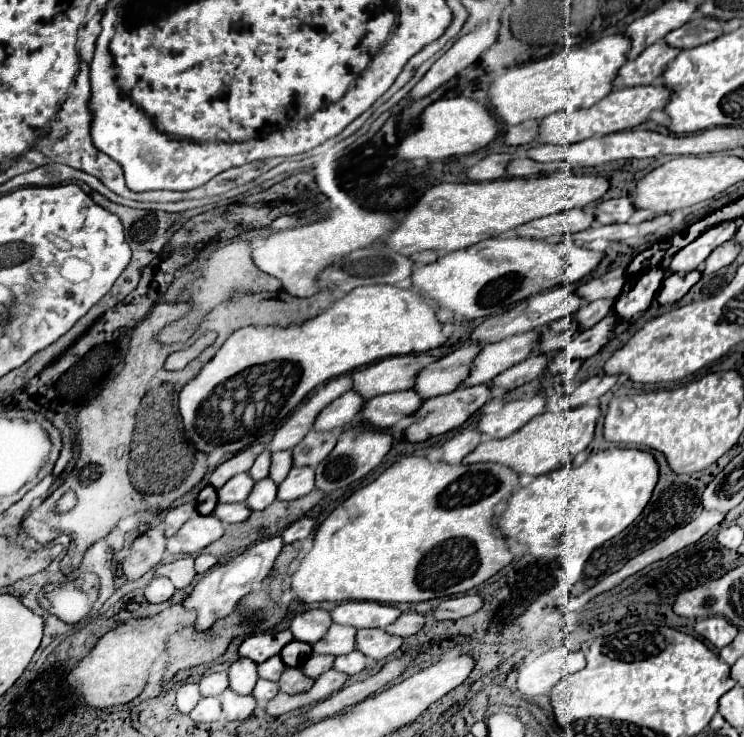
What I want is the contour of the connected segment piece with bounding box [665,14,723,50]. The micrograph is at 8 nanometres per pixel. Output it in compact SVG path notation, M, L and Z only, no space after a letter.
M695 14L695 18L691 22L669 32L665 42L675 48L687 50L687 48L707 44L707 42L719 38L721 34L723 34L723 22L717 22L717 18L701 18L701 14Z

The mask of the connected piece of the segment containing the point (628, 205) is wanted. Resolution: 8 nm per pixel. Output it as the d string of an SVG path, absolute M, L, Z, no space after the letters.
M611 198L593 206L593 212L597 222L615 224L615 222L627 222L637 212L637 208L629 198Z

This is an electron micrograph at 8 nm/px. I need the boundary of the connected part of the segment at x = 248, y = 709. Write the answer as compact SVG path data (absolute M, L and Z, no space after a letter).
M227 688L219 698L221 698L225 720L245 720L255 710L253 696L241 696L241 694L235 694L233 690Z

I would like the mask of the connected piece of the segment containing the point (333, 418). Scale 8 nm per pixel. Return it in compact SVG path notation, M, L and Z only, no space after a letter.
M353 390L345 392L341 398L333 400L329 406L325 406L325 410L321 410L321 416L317 416L317 422L313 422L313 430L327 432L337 426L347 426L349 422L359 418L363 402L365 400L359 394L355 394Z

